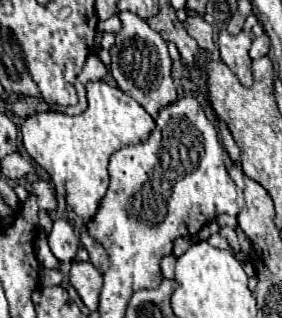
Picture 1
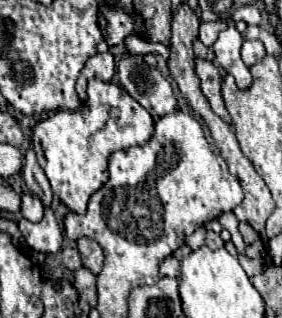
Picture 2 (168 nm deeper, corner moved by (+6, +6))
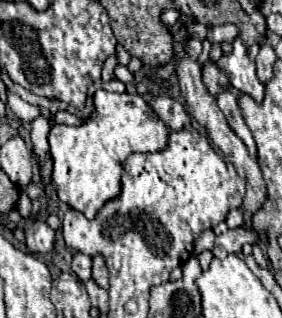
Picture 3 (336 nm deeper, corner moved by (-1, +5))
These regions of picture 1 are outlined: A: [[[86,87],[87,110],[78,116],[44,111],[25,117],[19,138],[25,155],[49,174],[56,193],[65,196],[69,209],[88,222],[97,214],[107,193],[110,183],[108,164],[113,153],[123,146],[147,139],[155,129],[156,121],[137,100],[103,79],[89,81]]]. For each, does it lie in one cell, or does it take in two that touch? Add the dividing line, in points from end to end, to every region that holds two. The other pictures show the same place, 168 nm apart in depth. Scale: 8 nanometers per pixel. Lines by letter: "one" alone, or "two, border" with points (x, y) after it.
A: one

